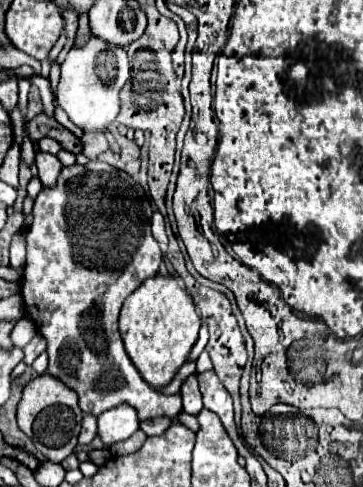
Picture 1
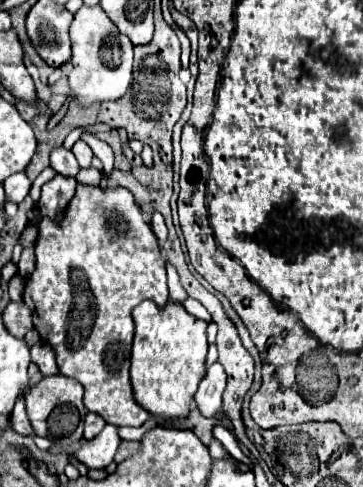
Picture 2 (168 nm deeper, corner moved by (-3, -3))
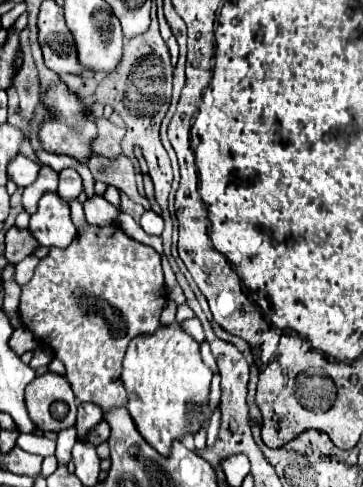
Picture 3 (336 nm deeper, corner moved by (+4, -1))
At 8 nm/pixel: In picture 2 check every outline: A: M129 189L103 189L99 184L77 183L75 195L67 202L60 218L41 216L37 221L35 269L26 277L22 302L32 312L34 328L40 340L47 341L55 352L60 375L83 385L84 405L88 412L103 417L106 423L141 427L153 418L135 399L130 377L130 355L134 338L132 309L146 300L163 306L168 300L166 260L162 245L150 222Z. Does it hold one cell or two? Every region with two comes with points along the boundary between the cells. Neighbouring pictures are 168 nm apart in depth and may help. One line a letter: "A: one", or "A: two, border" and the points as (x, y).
A: one

